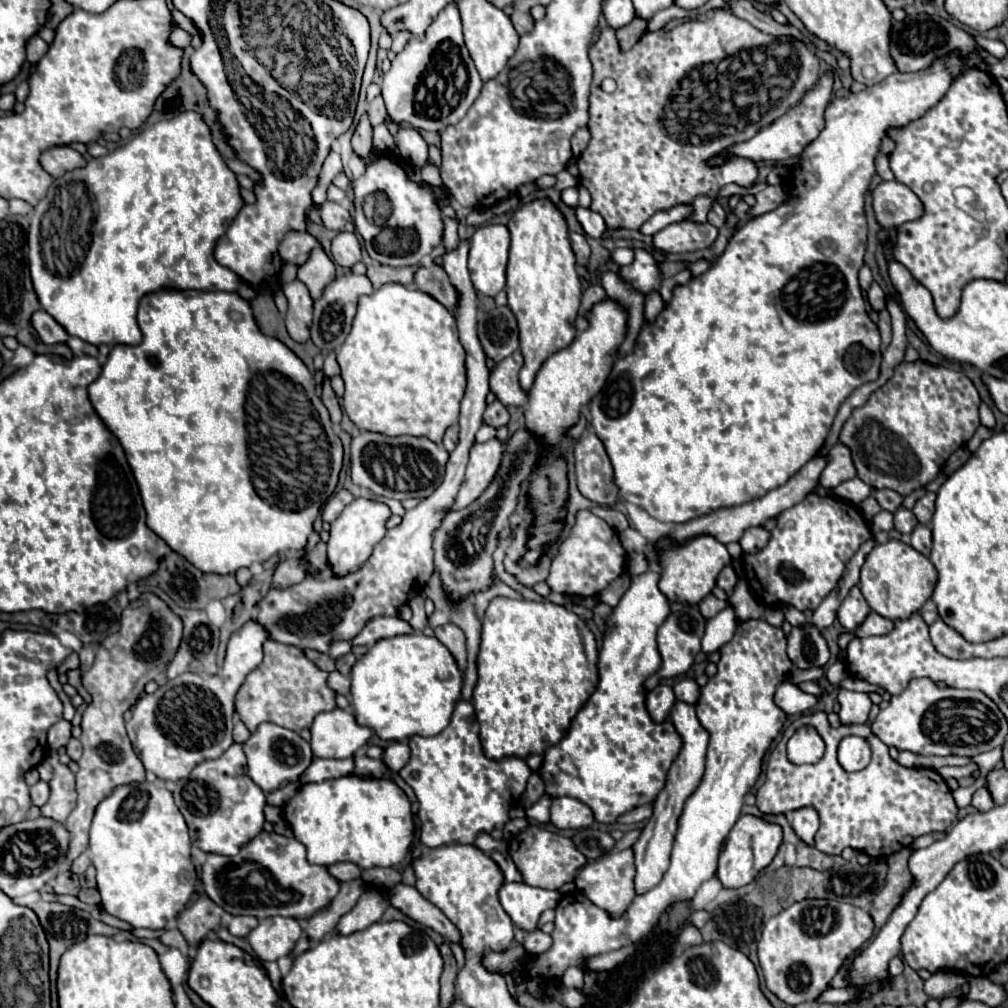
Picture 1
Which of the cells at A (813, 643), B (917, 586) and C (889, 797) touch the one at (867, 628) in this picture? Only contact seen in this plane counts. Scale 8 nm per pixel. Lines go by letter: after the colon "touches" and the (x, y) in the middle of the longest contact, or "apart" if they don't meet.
A: apart
B: touches (882, 615)
C: apart

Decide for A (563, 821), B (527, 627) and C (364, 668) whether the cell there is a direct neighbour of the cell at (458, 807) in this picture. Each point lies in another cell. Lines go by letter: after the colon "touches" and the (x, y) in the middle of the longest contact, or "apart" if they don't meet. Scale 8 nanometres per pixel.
A: apart
B: touches (481, 744)
C: touches (441, 730)

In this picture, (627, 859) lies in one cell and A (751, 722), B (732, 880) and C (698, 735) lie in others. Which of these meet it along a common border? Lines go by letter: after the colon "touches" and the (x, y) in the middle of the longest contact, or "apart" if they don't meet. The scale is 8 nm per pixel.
A: touches (602, 907)
B: apart
C: touches (635, 869)

